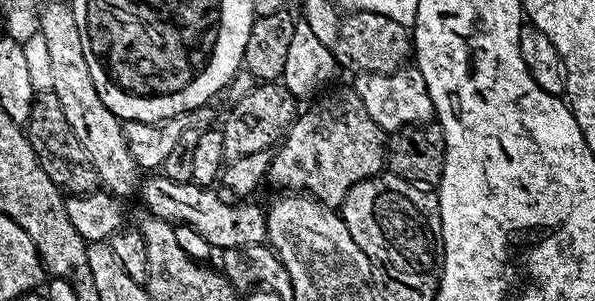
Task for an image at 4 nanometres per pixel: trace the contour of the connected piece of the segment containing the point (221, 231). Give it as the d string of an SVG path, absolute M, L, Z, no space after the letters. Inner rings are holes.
M153 174L149 181L142 183L139 188L139 197L149 207L148 211L161 220L190 224L215 250L226 248L246 248L256 244L265 244L265 212L253 202L230 202L220 191L212 187L200 188L195 183L180 184L171 182L163 174Z

